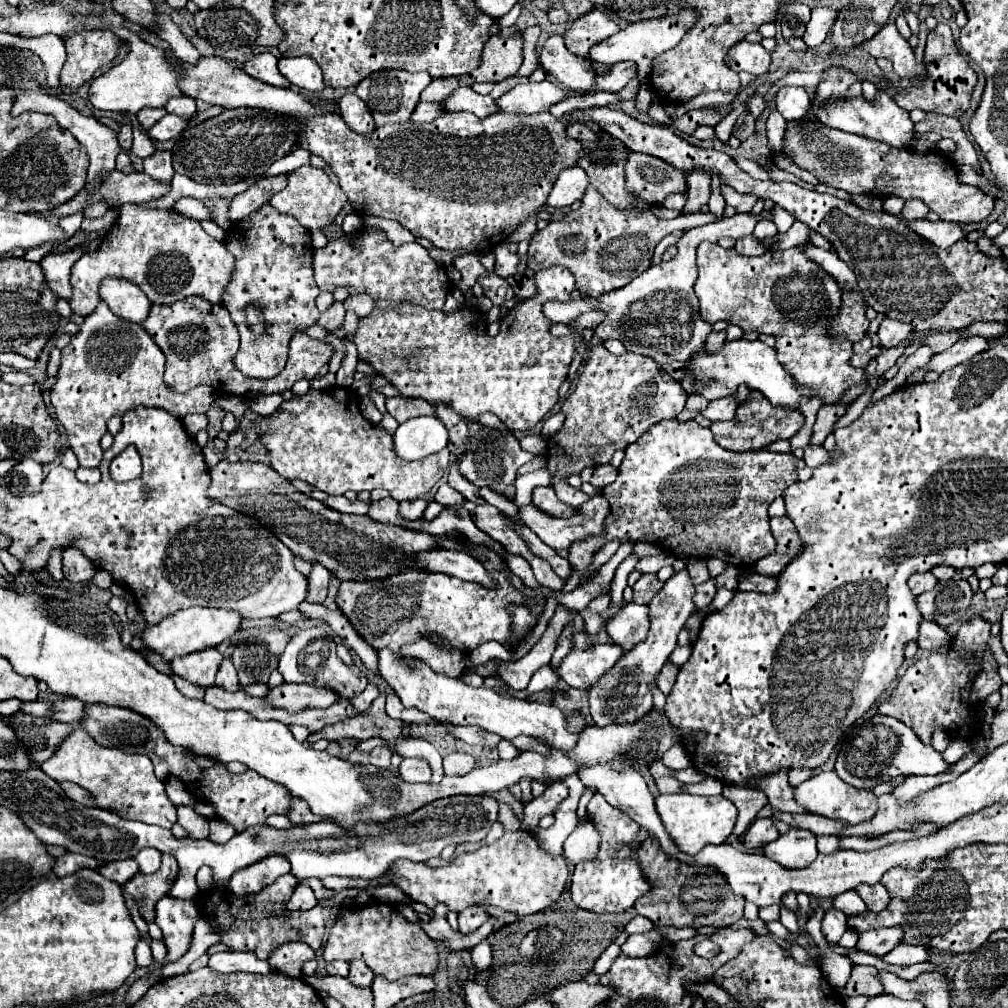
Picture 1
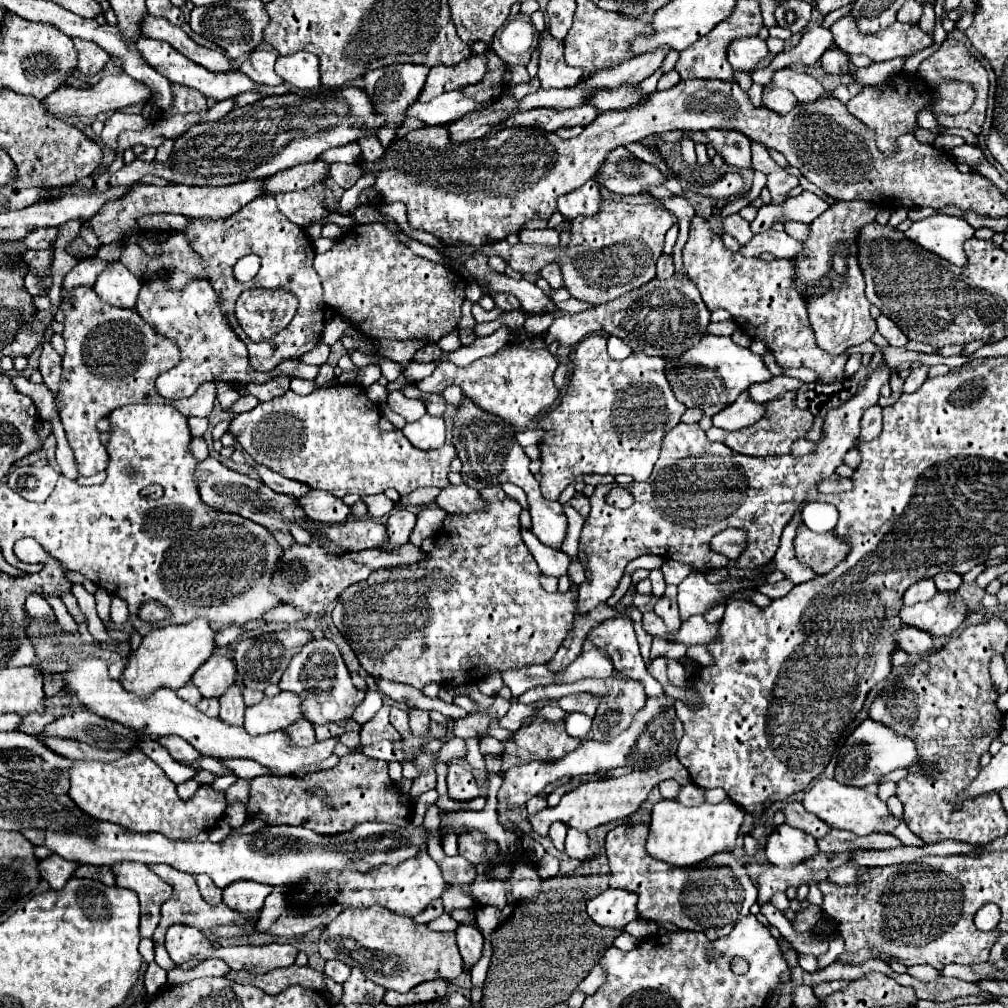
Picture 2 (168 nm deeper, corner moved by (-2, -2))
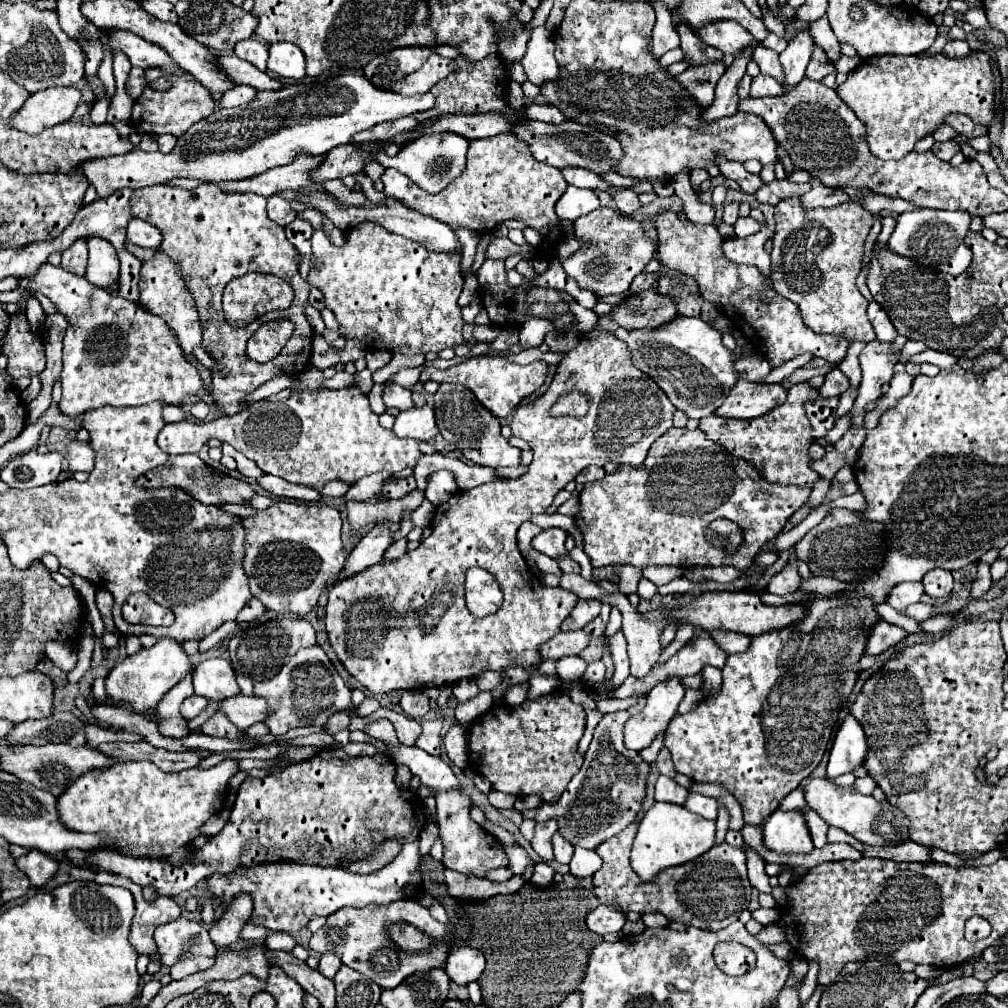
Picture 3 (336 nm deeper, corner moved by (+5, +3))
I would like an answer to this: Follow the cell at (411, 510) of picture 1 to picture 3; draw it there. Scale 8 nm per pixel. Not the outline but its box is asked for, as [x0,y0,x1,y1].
[340,526,392,580]

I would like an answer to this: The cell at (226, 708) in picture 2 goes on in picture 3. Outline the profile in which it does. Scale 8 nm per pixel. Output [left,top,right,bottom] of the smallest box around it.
[200,714,240,738]

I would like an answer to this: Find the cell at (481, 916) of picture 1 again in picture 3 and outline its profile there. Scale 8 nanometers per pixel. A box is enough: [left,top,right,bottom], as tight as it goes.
[444,946,484,986]

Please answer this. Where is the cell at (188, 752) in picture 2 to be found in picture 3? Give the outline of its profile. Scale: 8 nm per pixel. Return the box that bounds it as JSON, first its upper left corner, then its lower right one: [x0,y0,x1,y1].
[158,674,192,738]

